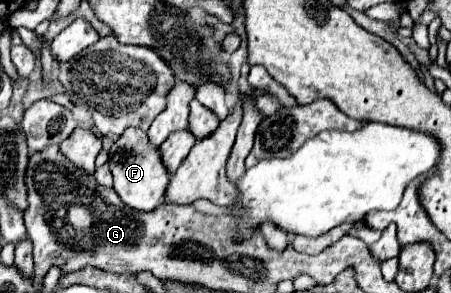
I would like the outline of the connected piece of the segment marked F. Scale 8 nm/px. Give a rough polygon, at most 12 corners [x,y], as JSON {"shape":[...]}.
{"shape":[[126,130],[110,148],[120,200],[152,212],[168,172],[144,130]]}

